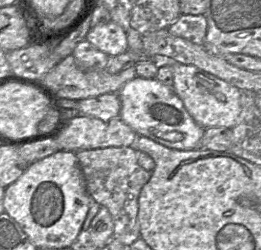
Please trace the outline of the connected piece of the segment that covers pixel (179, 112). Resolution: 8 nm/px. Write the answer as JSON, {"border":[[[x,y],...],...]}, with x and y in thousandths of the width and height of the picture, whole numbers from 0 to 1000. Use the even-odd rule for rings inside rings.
{"border":[[[521,304],[467,344],[452,380],[464,404],[456,468],[529,544],[563,548],[678,600],[770,592],[770,556],[785,516],[739,480],[659,344],[640,344],[598,312],[556,316]]]}

